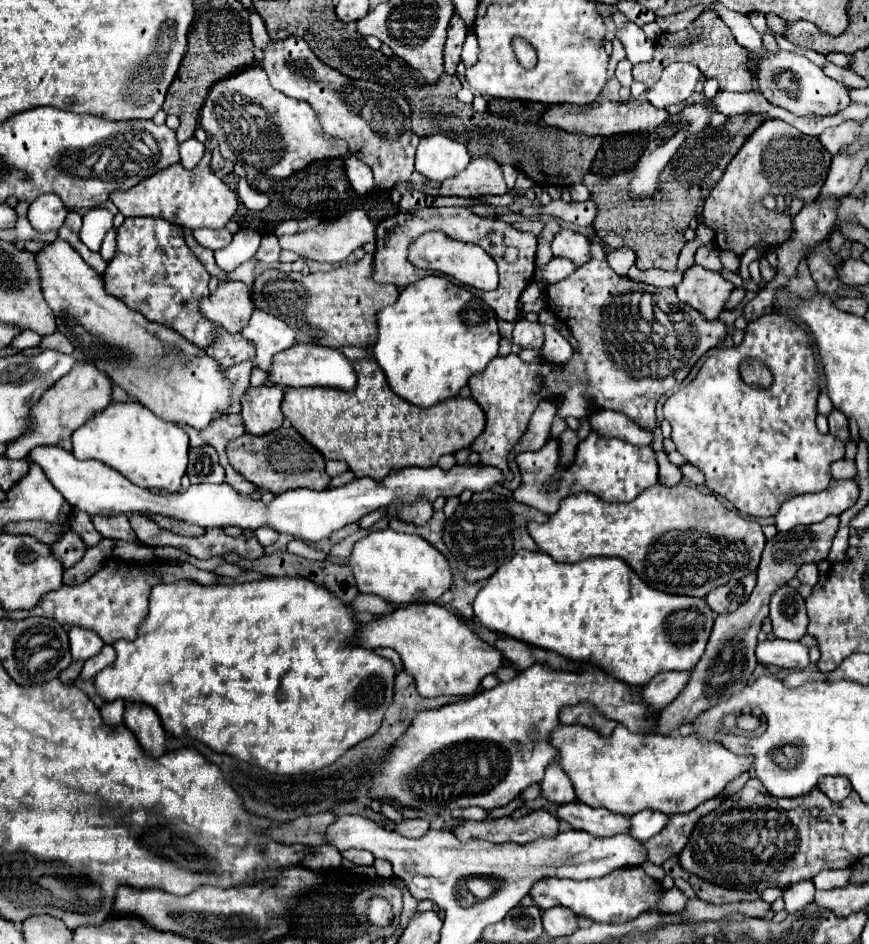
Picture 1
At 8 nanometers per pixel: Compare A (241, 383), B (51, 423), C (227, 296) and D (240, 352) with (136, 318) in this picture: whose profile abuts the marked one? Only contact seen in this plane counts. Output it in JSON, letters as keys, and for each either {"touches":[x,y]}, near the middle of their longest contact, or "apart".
{"A":{"touches":[229,390]},"B":{"touches":[97,369]},"C":"apart","D":{"touches":[214,359]}}

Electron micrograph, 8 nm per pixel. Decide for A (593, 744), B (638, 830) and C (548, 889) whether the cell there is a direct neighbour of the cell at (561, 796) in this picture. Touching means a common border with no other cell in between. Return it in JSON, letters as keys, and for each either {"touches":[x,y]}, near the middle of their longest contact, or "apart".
{"A":{"touches":[569,778]},"B":"apart","C":"apart"}

